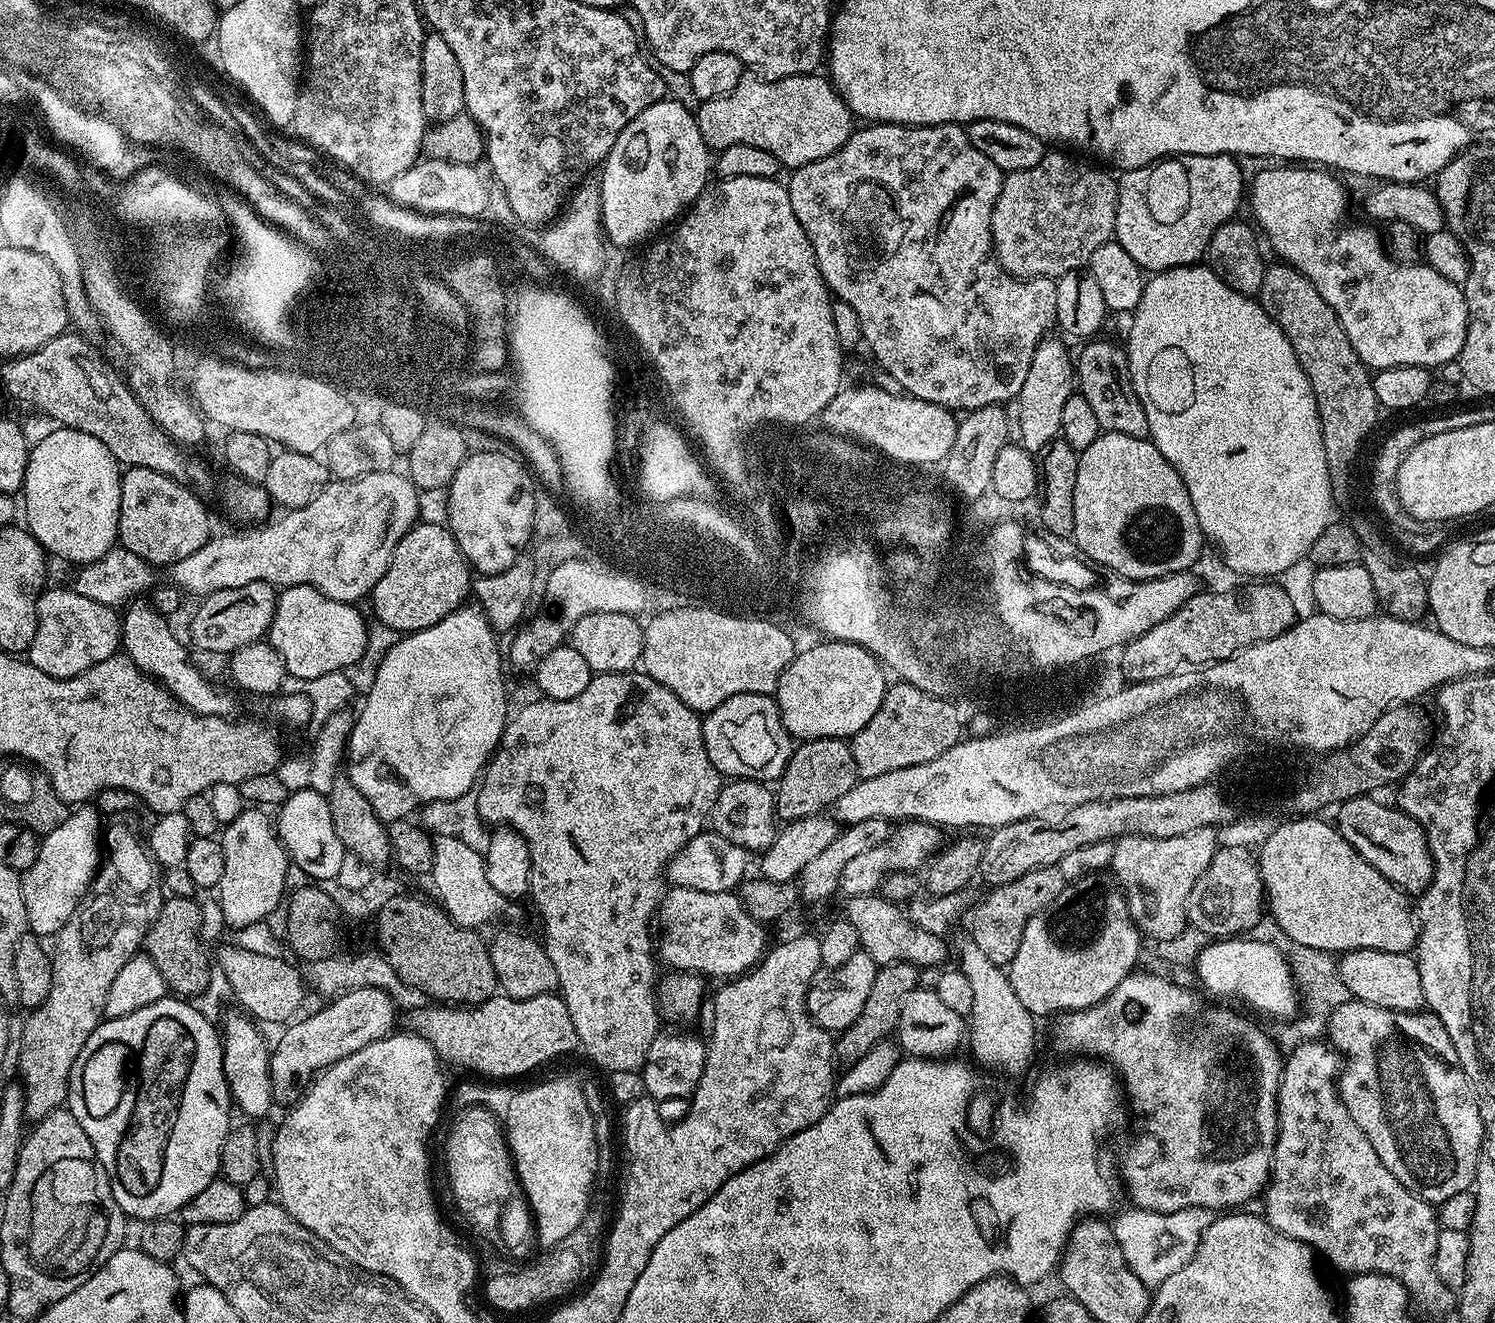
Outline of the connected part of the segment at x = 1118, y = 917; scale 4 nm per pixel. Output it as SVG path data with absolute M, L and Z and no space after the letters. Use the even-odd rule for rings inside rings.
M1103 871L1091 872L1089 876L1082 876L1079 880L1065 883L1062 894L1058 894L1058 898L1054 898L1054 902L1050 902L1050 906L1046 906L1041 912L1034 914L1034 918L1030 918L1030 922L1026 922L1026 934L1022 934L1022 946L1018 946L1018 954L1014 954L1014 958L1011 964L1007 965L1006 971L1010 986L1014 986L1014 994L1018 994L1022 1006L1026 1006L1026 1010L1030 1010L1037 1018L1043 1018L1043 1016L1052 1018L1062 1012L1077 1012L1102 1002L1116 989L1118 982L1122 982L1122 978L1126 978L1139 965L1136 963L1140 960L1142 933L1132 921L1132 915L1128 909L1128 898L1122 891L1121 885L1117 884L1111 875L1104 875L1108 874Z

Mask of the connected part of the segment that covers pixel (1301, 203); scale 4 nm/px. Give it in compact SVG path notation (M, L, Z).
M1320 166L1276 167L1280 168L1264 168L1253 180L1251 177L1251 219L1258 228L1260 223L1259 231L1262 236L1264 231L1263 239L1266 244L1268 239L1269 246L1280 255L1277 257L1314 282L1318 294L1326 298L1326 306L1338 314L1338 322L1342 322L1342 330L1346 330L1346 338L1350 338L1350 346L1354 346L1360 361L1372 370L1398 366L1432 370L1457 359L1468 329L1468 307L1463 287L1442 278L1442 274L1426 262L1397 264L1388 255L1381 233L1376 233L1371 223L1351 224L1348 221L1349 189L1346 184L1344 189L1339 175Z

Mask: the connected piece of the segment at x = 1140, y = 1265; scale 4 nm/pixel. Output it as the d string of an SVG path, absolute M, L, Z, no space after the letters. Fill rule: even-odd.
M1135 1206L1129 1207L1129 1209L1129 1212L1122 1213L1117 1220L1111 1221L1112 1229L1118 1238L1118 1246L1122 1246L1122 1254L1126 1258L1130 1270L1150 1290L1159 1288L1162 1282L1166 1282L1166 1278L1170 1278L1170 1274L1182 1270L1186 1266L1186 1262L1190 1262L1190 1258L1194 1258L1202 1234L1211 1226L1214 1219L1213 1213L1207 1208L1187 1208L1177 1212L1147 1212L1146 1209Z

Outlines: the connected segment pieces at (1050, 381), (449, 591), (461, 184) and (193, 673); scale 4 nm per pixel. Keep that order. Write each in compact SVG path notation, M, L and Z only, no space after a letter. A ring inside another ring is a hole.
M1045 338L1034 350L1034 362L1030 362L1030 371L1018 397L1020 404L1019 443L1033 454L1043 453L1044 449L1060 436L1062 410L1066 407L1066 398L1074 395L1074 356L1068 353L1065 341Z
M417 522L398 542L388 564L386 574L373 586L370 593L376 616L396 634L426 630L454 609L461 607L470 596L470 565L456 545L456 539L443 523Z
M424 158L392 180L390 196L401 207L412 208L418 213L480 218L488 208L488 188L476 171L471 164L451 164Z
M132 602L123 609L120 639L123 655L128 656L144 672L147 672L160 687L174 696L179 704L189 708L196 716L235 717L236 700L228 692L215 688L198 669L192 665L182 641L171 628L169 617L156 611L148 602Z

